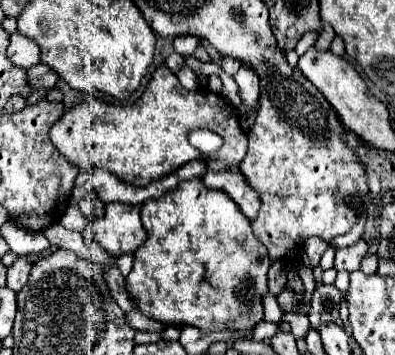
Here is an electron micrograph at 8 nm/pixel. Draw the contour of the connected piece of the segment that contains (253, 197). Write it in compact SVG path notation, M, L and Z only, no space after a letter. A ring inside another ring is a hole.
M239 167L225 169L225 171L207 171L203 175L203 183L211 189L225 191L243 211L247 219L255 219L259 211L259 193L247 183L245 175Z

